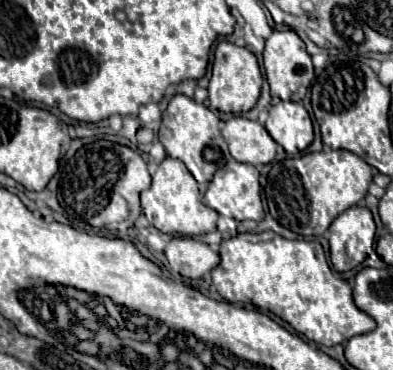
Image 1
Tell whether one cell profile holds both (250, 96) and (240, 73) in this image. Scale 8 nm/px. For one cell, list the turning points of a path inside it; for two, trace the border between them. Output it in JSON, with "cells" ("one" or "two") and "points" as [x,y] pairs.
{"cells":"one","points":[[250,90]]}

